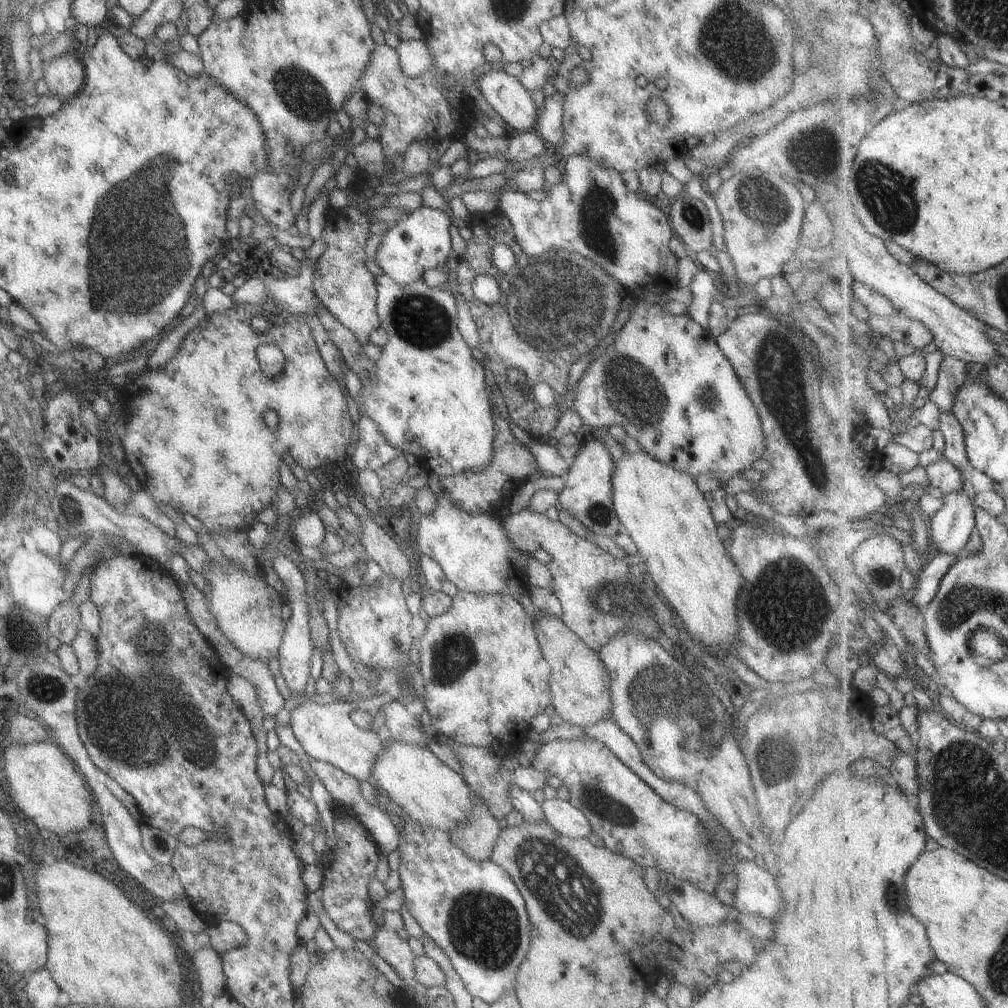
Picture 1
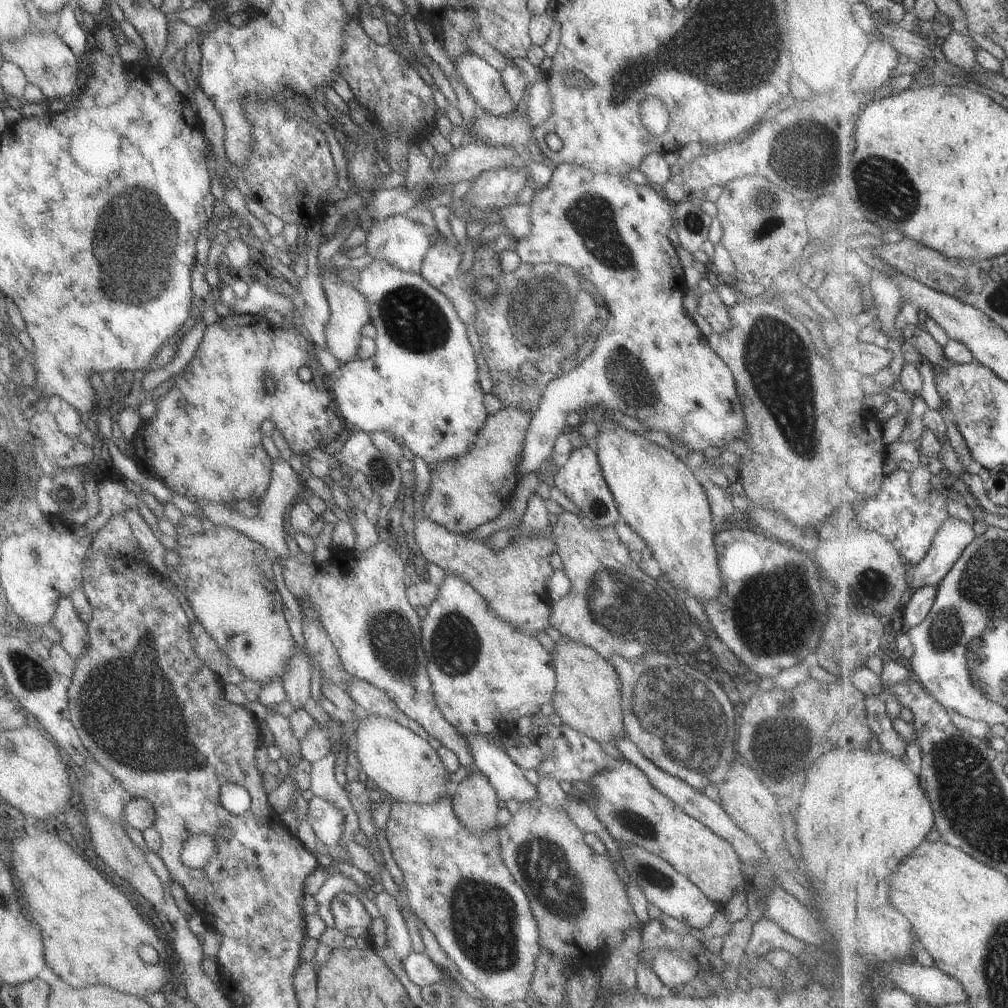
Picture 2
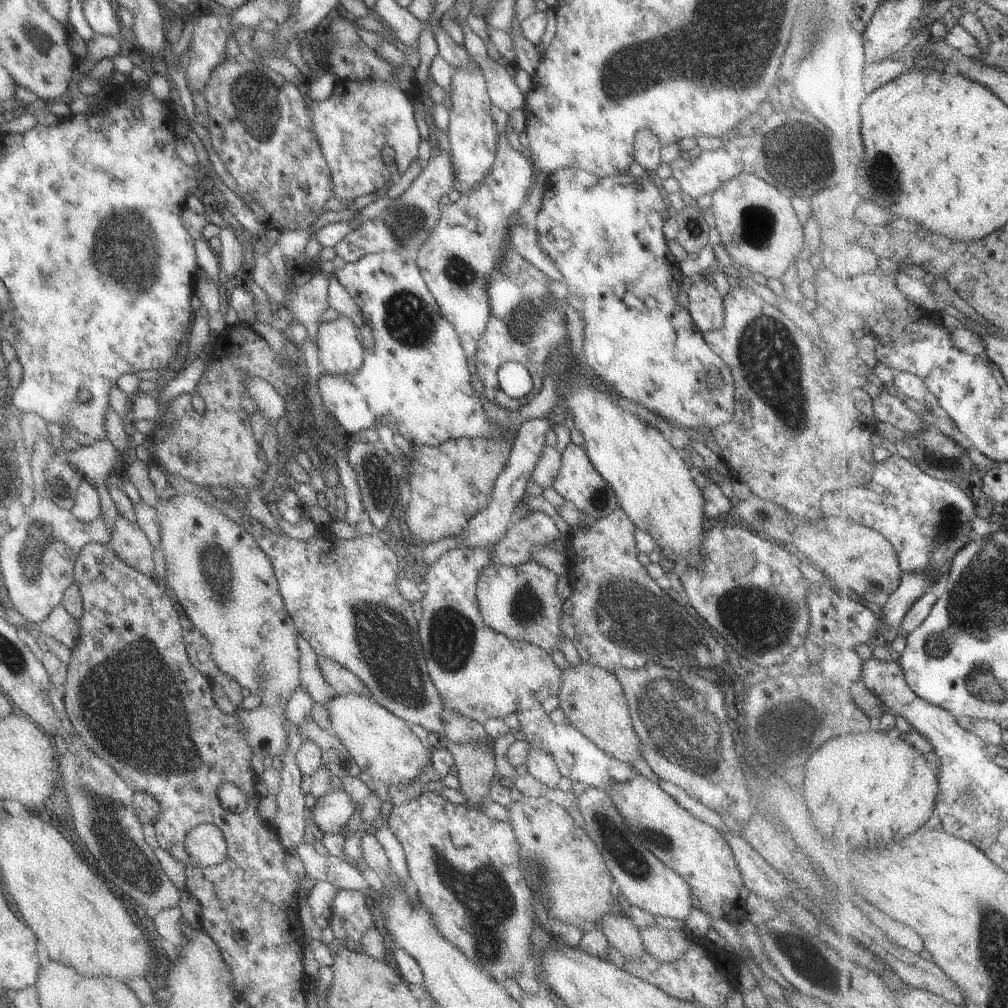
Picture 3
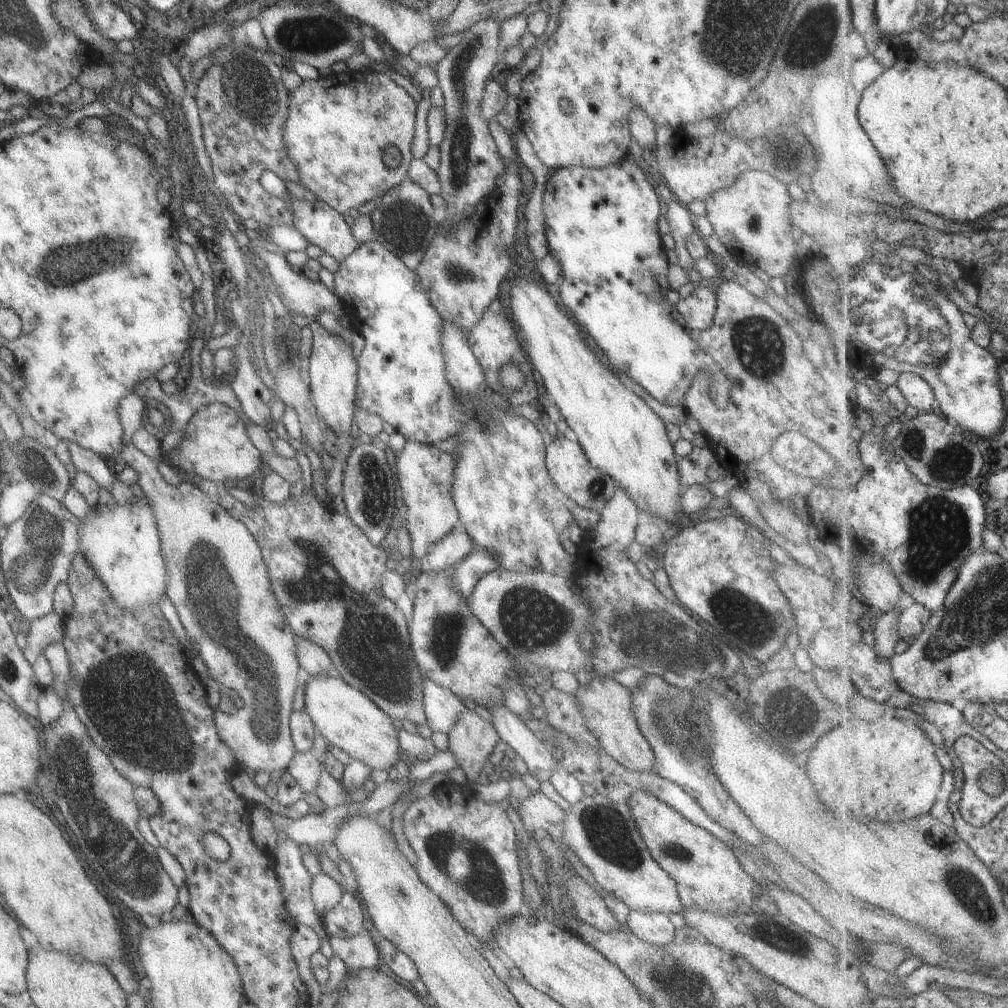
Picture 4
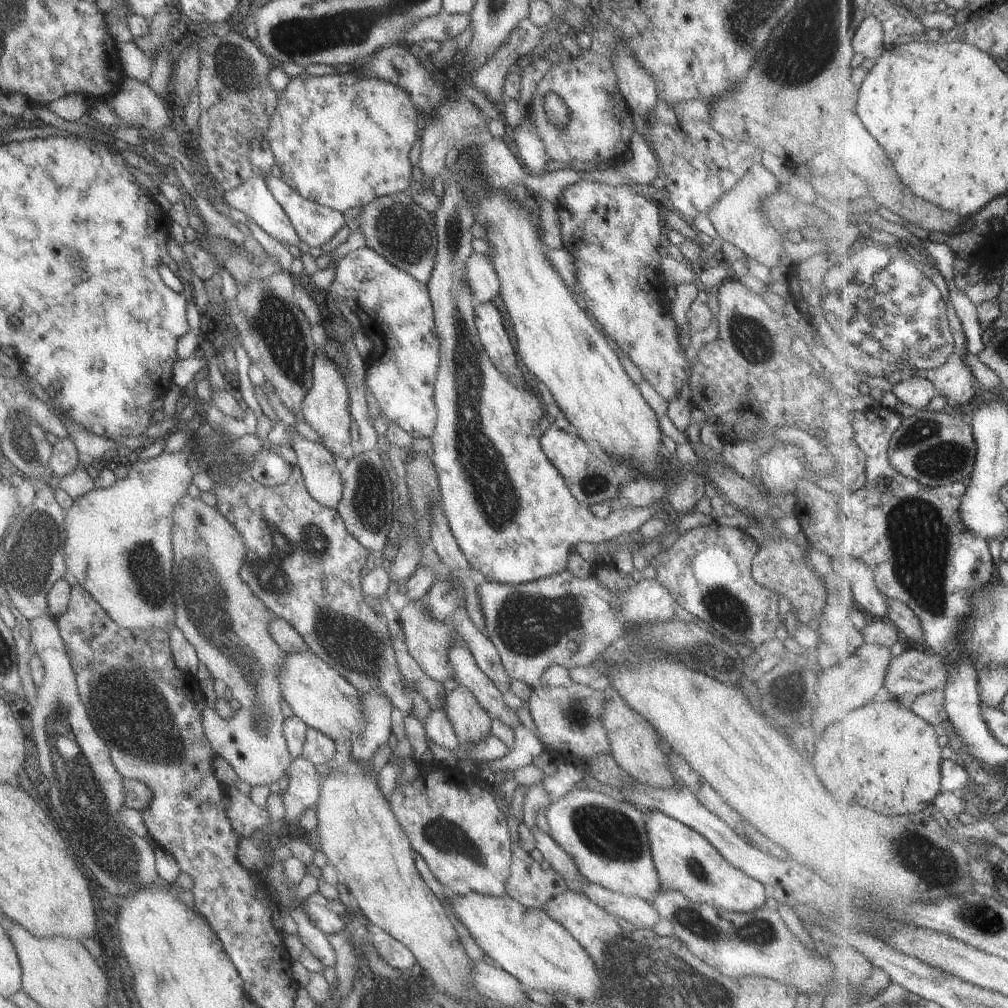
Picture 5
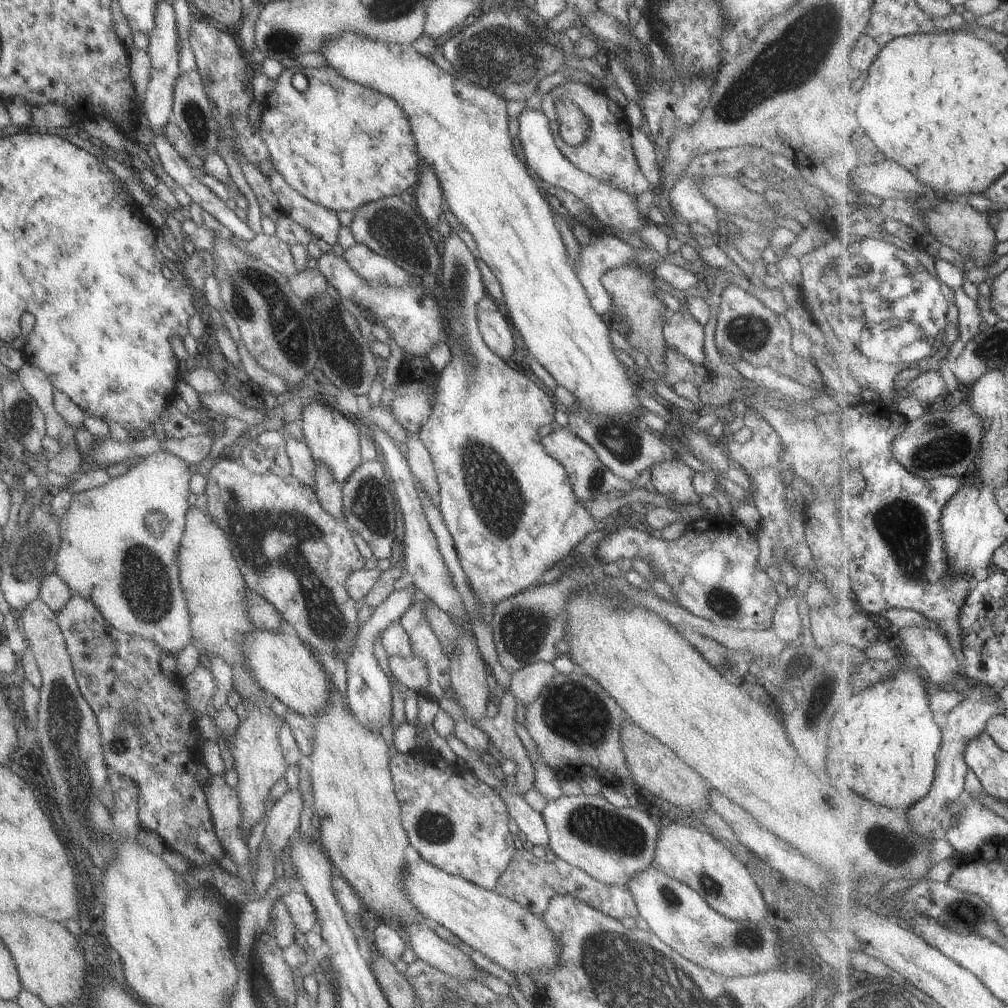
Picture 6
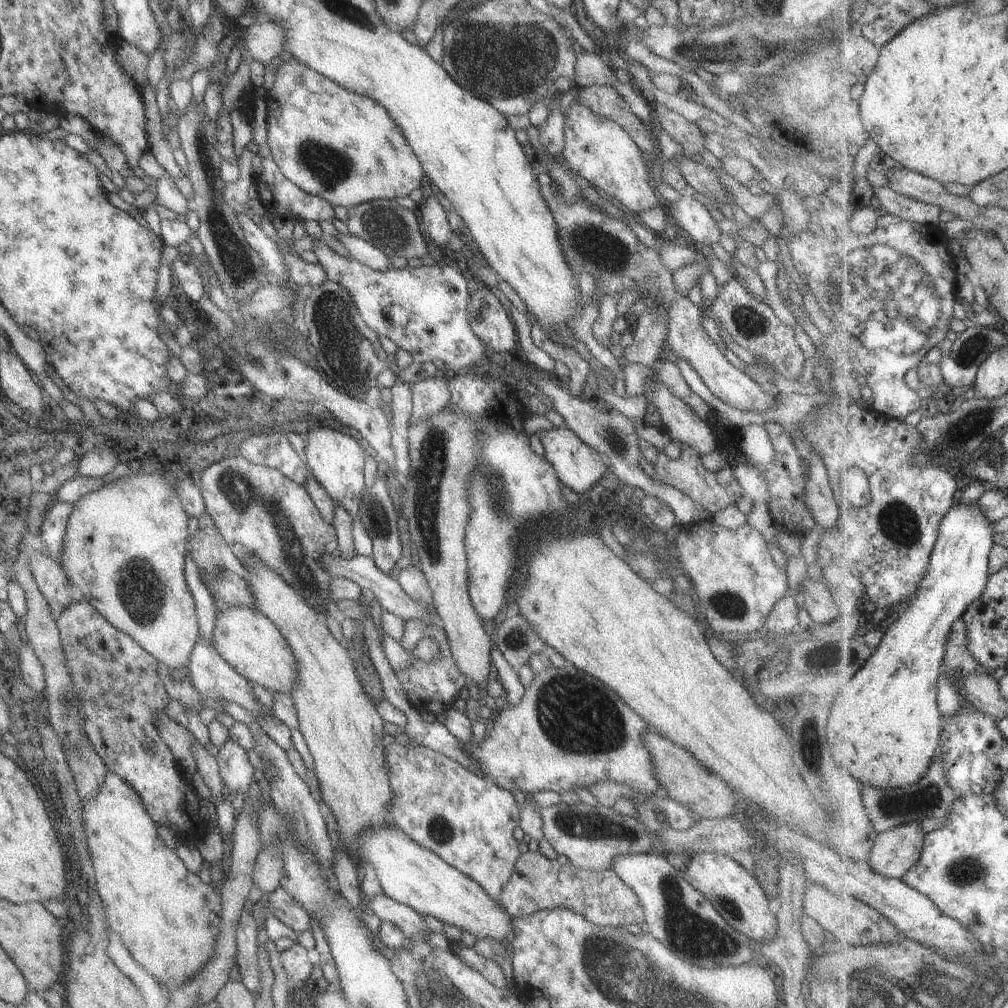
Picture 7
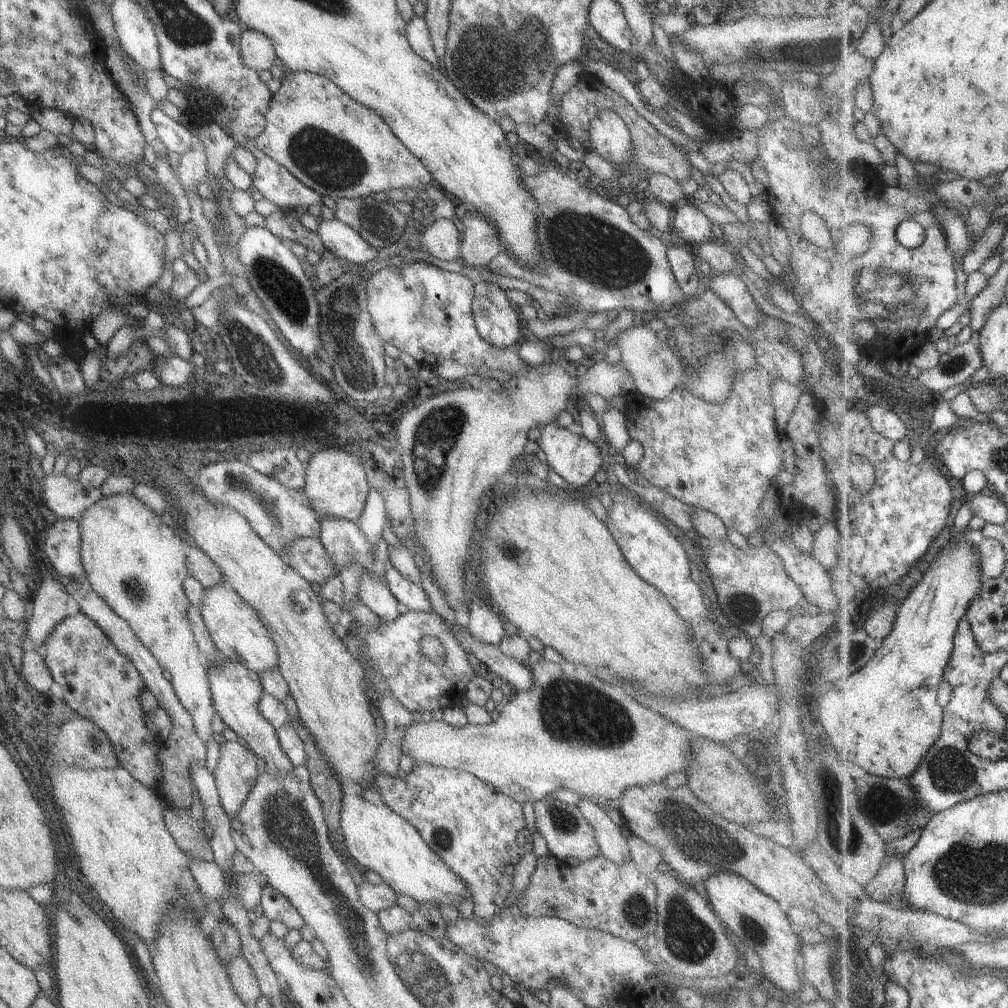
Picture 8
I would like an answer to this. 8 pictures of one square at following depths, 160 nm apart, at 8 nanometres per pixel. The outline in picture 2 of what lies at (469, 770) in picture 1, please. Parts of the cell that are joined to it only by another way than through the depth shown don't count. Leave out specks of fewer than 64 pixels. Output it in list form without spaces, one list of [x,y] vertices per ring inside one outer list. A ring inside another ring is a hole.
[[[380,537],[373,546],[361,552],[353,548],[332,554],[325,565],[318,565],[313,554],[308,555],[302,551],[294,556],[289,555],[286,559],[279,559],[276,564],[282,572],[285,588],[294,596],[300,608],[303,603],[307,603],[317,611],[319,622],[336,650],[345,672],[382,690],[407,718],[415,720],[431,738],[453,752],[461,766],[468,767],[472,756],[466,738],[443,720],[434,703],[425,672],[426,658],[420,641],[419,616],[404,593],[403,578],[406,573],[403,571],[404,560],[400,557],[400,552],[401,550],[394,550],[388,543],[381,541]]]

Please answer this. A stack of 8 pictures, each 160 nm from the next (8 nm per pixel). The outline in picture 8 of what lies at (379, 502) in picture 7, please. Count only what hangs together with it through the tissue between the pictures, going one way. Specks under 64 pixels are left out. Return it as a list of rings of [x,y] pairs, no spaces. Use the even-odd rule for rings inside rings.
[[[387,563],[385,566],[383,581],[396,602],[401,602],[409,610],[431,610],[429,601],[420,585],[413,584],[411,581],[403,578],[390,563]]]

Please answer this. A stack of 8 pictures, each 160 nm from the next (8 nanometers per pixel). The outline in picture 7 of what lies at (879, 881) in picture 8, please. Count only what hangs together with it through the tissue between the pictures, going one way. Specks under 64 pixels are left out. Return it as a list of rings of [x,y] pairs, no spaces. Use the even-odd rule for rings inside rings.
[[[910,822],[878,833],[869,856],[875,872],[901,879],[920,859],[929,833],[923,832],[921,822]]]

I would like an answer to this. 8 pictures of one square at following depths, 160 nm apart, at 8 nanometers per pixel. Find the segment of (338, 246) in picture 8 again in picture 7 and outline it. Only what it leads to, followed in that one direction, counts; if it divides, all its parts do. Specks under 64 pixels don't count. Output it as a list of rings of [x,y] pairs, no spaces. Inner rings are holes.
[[[339,232],[333,237],[347,250],[349,258],[361,265],[372,270],[388,270],[391,268],[388,258],[365,240],[351,234],[339,234]]]

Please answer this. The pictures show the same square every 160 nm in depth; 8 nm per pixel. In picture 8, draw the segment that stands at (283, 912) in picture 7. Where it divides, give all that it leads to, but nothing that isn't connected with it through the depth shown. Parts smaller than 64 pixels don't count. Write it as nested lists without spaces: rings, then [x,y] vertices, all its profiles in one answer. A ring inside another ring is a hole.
[[[267,884],[262,888],[258,903],[269,921],[282,922],[288,929],[298,929],[304,924],[290,902]]]

